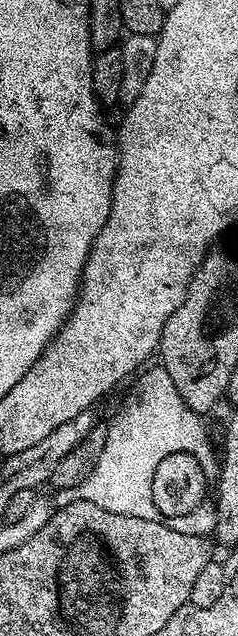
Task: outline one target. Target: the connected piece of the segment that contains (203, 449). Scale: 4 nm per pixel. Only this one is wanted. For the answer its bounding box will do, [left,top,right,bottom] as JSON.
[78,367,211,520]

